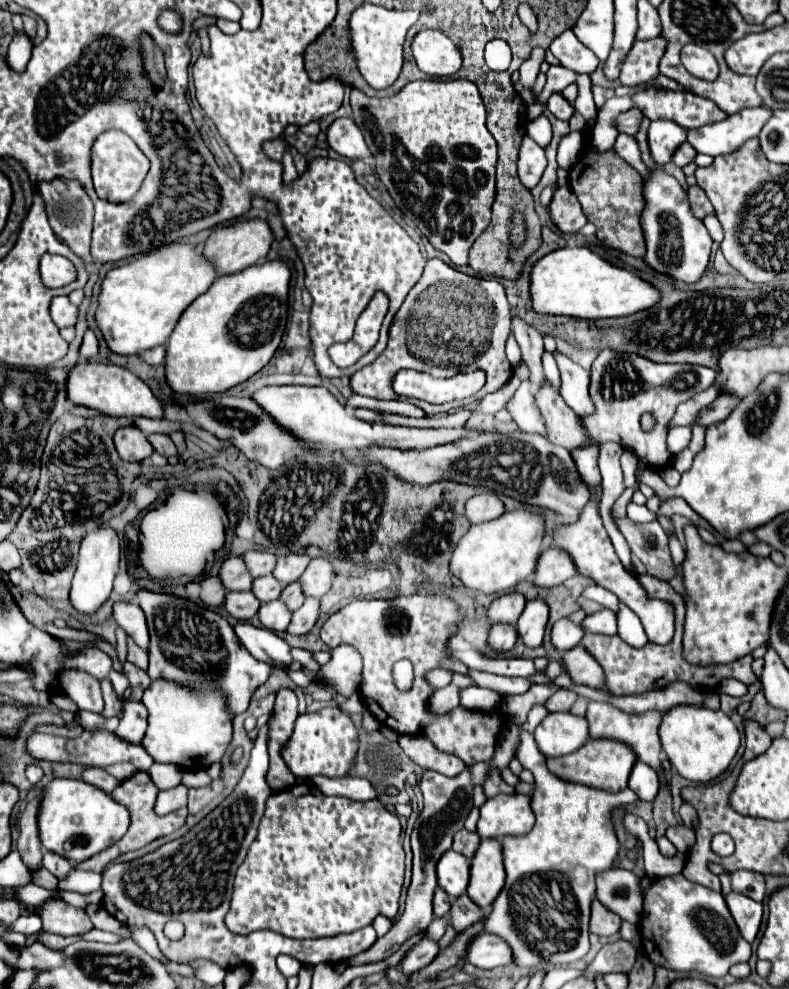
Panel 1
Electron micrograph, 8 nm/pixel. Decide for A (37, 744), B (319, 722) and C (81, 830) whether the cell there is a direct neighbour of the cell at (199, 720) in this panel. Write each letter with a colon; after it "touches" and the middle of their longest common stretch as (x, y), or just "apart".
A: touches (147, 752)
B: apart
C: apart

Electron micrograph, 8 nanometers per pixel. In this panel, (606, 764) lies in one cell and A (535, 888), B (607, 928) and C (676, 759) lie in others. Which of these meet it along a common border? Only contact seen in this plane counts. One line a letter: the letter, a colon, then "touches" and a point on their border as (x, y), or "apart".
A: touches (580, 783)
B: apart
C: apart

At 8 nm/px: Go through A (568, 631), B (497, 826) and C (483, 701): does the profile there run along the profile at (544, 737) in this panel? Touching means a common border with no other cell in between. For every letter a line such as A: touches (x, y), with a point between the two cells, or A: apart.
A: apart
B: apart
C: apart

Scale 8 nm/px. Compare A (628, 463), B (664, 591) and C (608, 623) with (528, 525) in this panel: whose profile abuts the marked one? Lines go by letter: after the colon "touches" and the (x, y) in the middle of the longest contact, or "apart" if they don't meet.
A: apart
B: apart
C: apart

